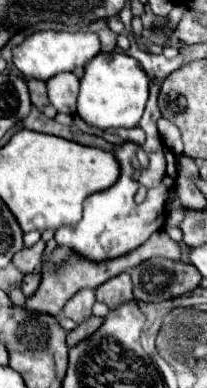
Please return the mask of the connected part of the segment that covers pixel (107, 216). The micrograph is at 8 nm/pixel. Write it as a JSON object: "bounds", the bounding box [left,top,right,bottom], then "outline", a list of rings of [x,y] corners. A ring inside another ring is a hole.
{"bounds":[56,80,178,262],"outline":[[[150,80],[150,98],[148,98],[144,116],[140,120],[140,128],[146,132],[146,144],[138,146],[134,142],[124,142],[124,144],[114,146],[114,156],[120,164],[120,176],[118,176],[116,184],[112,184],[110,188],[96,192],[84,200],[82,220],[76,226],[62,226],[56,230],[58,244],[68,244],[68,246],[76,248],[78,252],[82,252],[82,256],[88,256],[88,258],[100,262],[100,260],[110,260],[114,256],[128,254],[130,250],[144,244],[156,230],[162,228],[162,224],[156,224],[156,220],[162,218],[166,194],[176,182],[176,170],[178,170],[176,162],[178,160],[176,160],[176,154],[170,148],[166,148],[166,144],[162,142],[162,138],[156,130],[156,122],[160,118],[160,110],[156,106],[158,92],[160,92],[160,82]],[[138,148],[142,148],[148,154],[146,168],[136,158]],[[140,186],[146,188],[144,204],[134,202],[134,196]]]}

